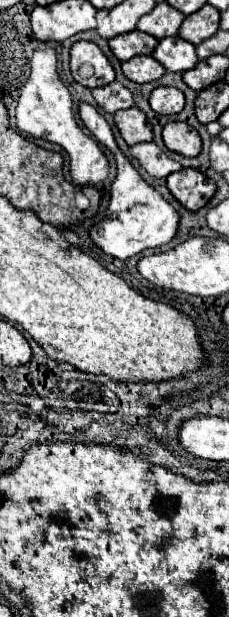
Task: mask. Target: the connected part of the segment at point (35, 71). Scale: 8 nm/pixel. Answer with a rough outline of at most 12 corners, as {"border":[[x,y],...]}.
{"border":[[52,48],[36,50],[16,106],[18,130],[60,144],[80,186],[108,158],[74,120]]}

